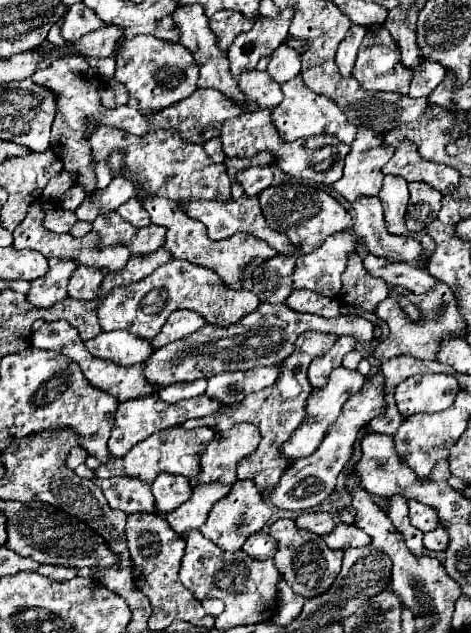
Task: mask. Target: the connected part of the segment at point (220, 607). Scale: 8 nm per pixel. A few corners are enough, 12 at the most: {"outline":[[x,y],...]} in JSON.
{"outline":[[206,599],[201,604],[206,613],[213,617],[225,608],[220,599]]}

